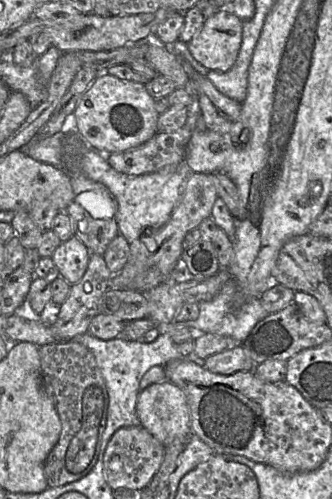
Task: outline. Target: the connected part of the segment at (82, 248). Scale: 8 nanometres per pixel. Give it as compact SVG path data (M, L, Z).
M72 236L56 248L51 258L59 271L59 276L73 285L85 274L90 251L80 239Z

